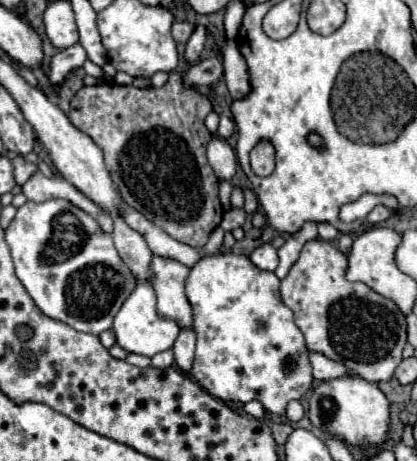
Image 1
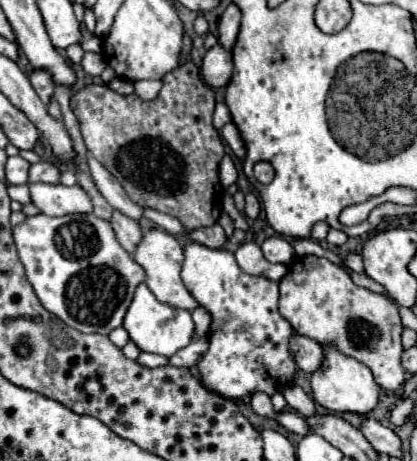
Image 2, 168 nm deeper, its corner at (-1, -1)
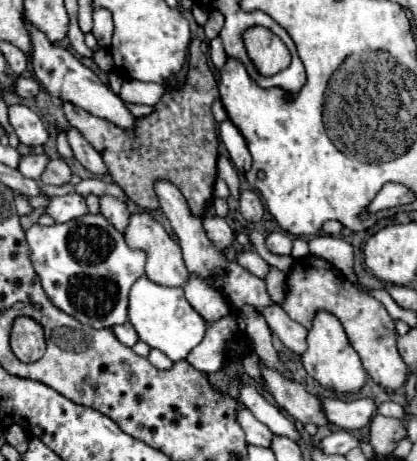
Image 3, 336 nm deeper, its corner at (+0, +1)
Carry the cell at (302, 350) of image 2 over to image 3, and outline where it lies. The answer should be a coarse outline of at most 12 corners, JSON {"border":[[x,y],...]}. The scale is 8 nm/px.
{"border":[[279,304],[265,306],[269,328],[291,352],[307,348],[307,330]]}

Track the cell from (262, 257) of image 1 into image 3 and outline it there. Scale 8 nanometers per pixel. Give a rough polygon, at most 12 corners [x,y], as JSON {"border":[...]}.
{"border":[[271,232],[267,248],[273,254],[291,254],[293,240],[285,232]]}

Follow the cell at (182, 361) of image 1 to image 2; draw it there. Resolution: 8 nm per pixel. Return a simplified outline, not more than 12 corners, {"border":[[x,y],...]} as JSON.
{"border":[[204,308],[192,312],[194,336],[208,334],[210,314]]}

